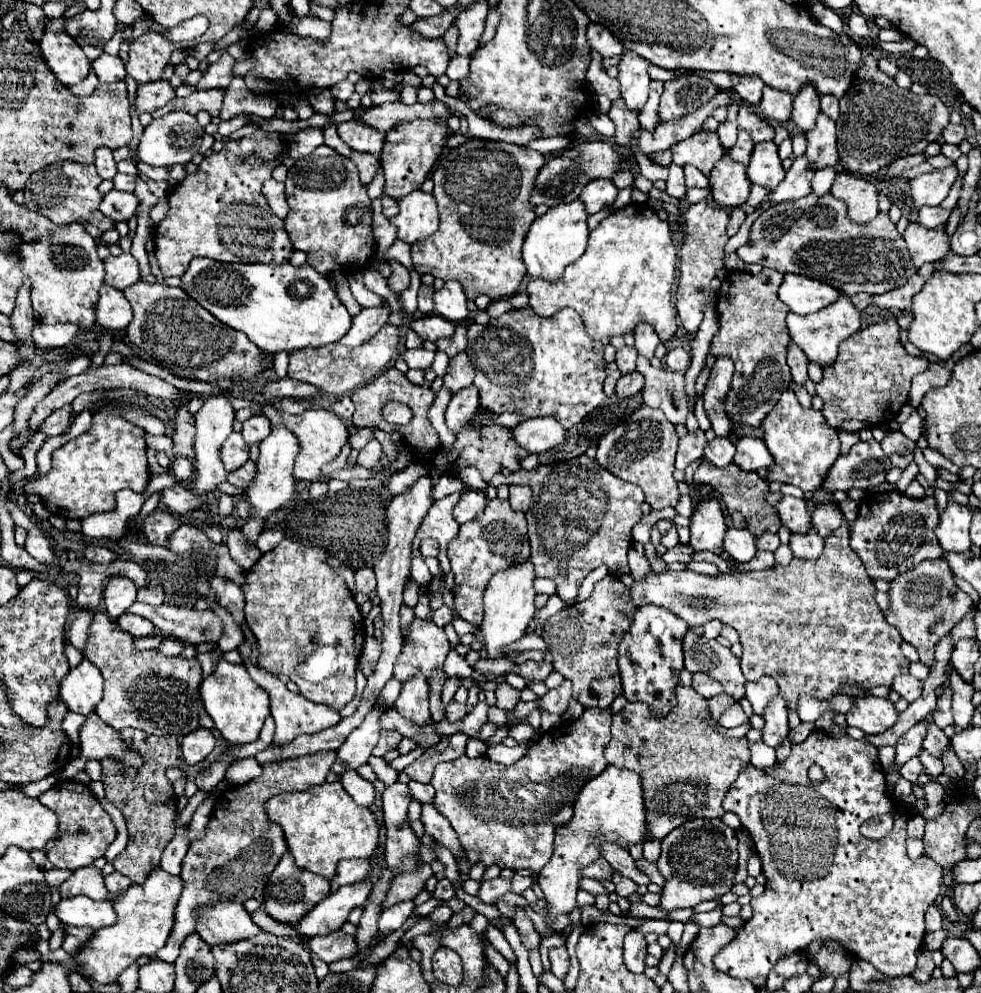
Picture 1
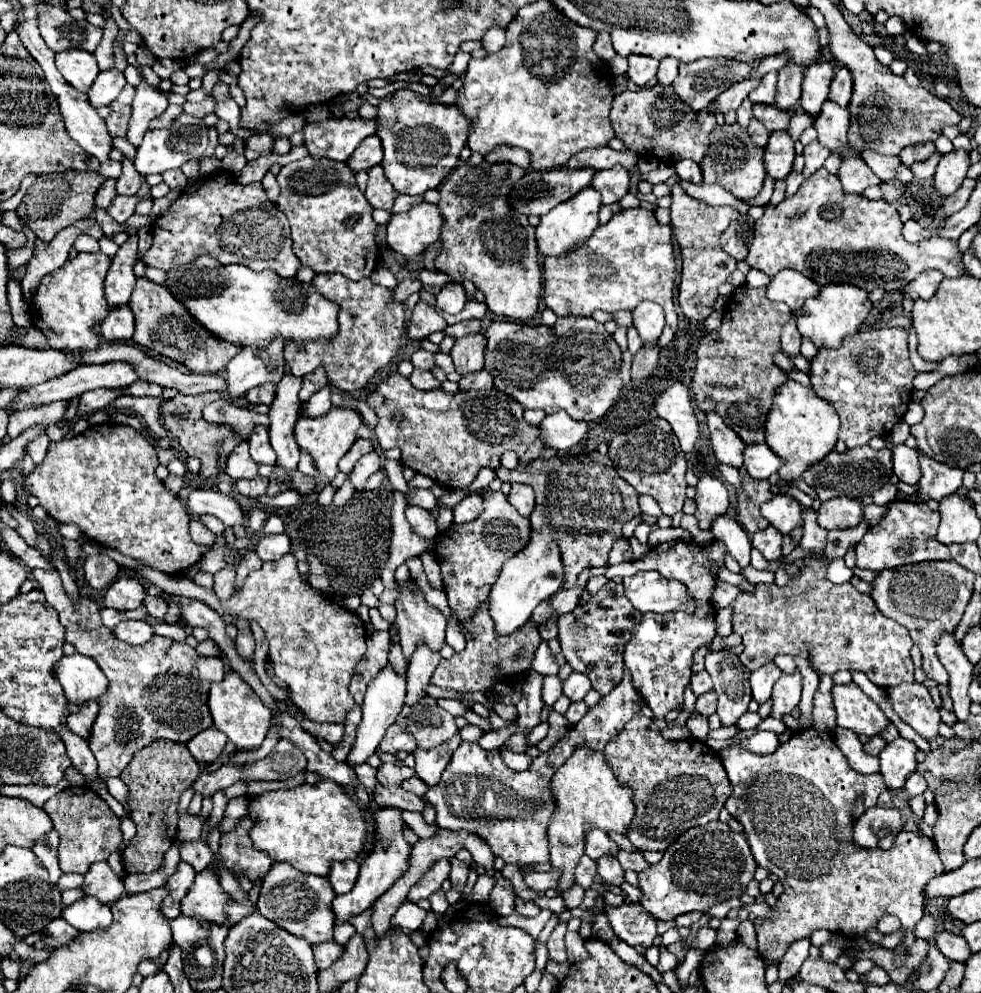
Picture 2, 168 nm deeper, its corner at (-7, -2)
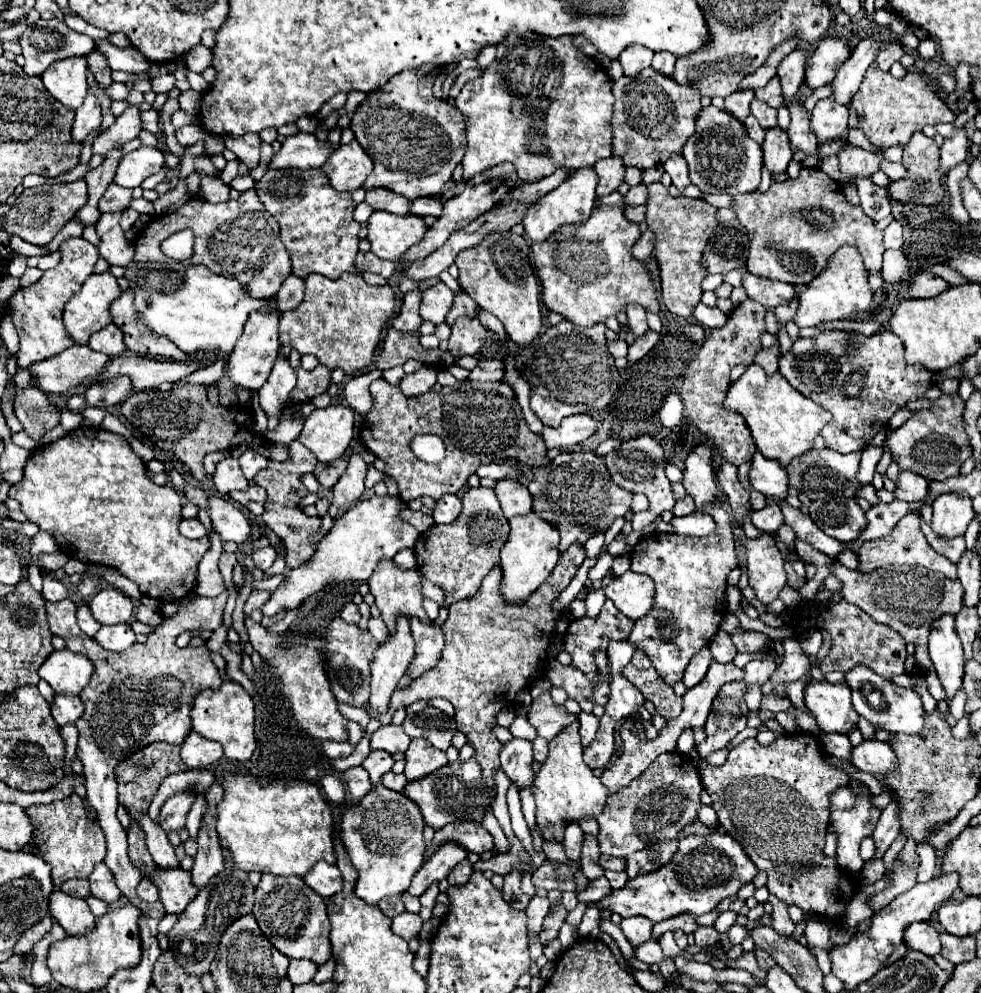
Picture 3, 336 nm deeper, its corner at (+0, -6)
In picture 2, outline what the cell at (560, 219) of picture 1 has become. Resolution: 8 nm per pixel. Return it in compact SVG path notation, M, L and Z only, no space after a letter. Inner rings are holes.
M589 184L583 190L579 190L573 198L557 204L553 210L549 210L545 216L539 218L537 224L537 248L543 256L563 256L567 254L575 244L585 242L593 234L593 230L599 226L599 208L601 208L601 194Z

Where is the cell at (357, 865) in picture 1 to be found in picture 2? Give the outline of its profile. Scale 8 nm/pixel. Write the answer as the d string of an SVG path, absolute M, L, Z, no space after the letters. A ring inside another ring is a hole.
M343 860L343 862L331 864L327 880L331 882L335 894L347 894L355 884L357 874L359 874L359 862L357 860Z

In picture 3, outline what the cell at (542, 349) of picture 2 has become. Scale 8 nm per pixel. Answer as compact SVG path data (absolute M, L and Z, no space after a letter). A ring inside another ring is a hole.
M562 320L558 326L548 326L530 348L520 348L512 354L514 368L530 384L530 408L538 414L544 426L558 426L562 418L574 414L594 414L604 410L618 392L618 368L604 340L604 324L582 328Z

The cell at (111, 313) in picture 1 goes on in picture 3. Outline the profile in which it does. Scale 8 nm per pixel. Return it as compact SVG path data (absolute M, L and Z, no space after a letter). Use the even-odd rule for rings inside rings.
M108 324L106 328L94 332L88 340L88 346L108 356L118 356L126 350L126 344L122 344L122 330L116 324Z

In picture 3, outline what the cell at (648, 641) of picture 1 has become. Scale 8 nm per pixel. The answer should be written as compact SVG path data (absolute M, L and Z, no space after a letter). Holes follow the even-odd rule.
M716 504L706 506L704 512L716 520L716 534L706 538L688 538L678 534L654 532L642 536L642 540L632 548L630 554L630 570L644 572L654 578L656 602L652 612L636 620L628 640L638 650L646 652L656 672L668 686L674 686L682 680L686 664L696 652L708 646L712 636L718 632L726 612L726 578L738 564L730 516Z

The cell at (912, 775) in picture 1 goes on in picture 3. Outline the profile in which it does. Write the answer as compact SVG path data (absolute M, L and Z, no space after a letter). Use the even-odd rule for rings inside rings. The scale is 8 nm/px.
M892 800L884 810L882 810L882 816L876 824L876 830L874 830L874 840L876 840L876 856L884 856L884 852L888 850L888 846L894 842L894 838L898 836L900 832L900 824L898 824L898 810L900 810L900 804L898 800Z

